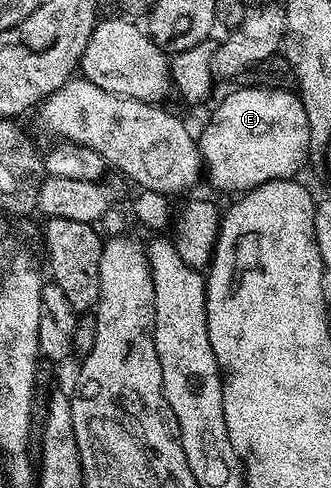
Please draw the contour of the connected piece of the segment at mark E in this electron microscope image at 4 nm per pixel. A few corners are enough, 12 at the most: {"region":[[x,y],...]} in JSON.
{"region":[[237,87],[197,138],[222,193],[299,176],[297,92]]}

